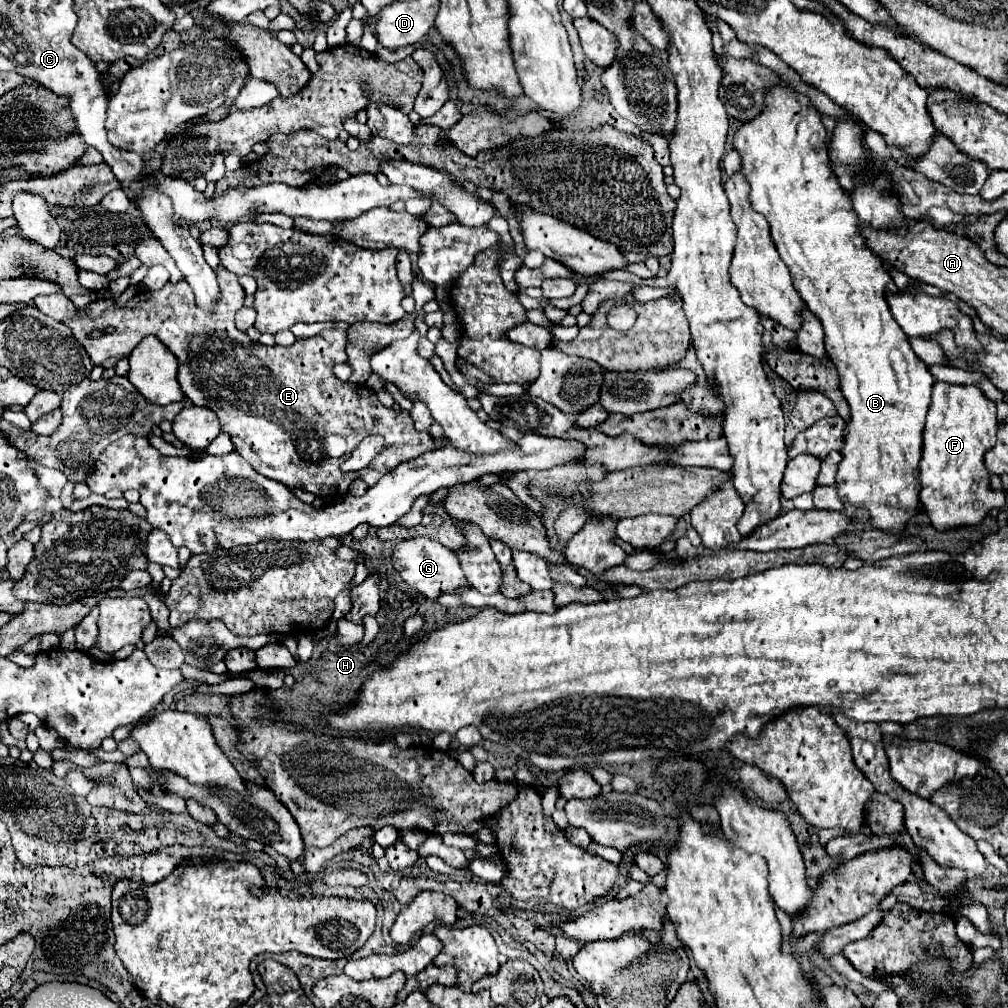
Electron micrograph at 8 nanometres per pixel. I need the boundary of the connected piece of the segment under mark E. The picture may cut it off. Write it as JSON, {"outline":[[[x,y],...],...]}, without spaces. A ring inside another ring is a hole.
{"outline":[[[221,265],[215,269],[217,271],[217,281],[221,287],[221,297],[215,313],[207,317],[207,313],[199,313],[195,309],[195,299],[191,293],[191,287],[185,281],[179,281],[179,285],[167,283],[159,291],[137,291],[133,299],[125,303],[125,307],[111,307],[103,317],[99,319],[89,319],[89,317],[73,317],[67,321],[69,329],[73,331],[75,339],[85,347],[89,353],[91,361],[95,365],[101,365],[109,357],[129,357],[133,347],[145,337],[145,335],[155,335],[159,341],[169,347],[169,351],[179,359],[179,385],[185,393],[185,397],[193,405],[205,405],[213,409],[221,421],[221,429],[227,431],[233,439],[235,451],[247,459],[247,463],[261,475],[275,479],[291,489],[305,489],[309,493],[315,493],[317,497],[327,497],[327,471],[331,467],[335,475],[333,491],[347,491],[343,485],[339,485],[339,465],[343,459],[349,457],[349,453],[369,435],[383,435],[385,437],[385,447],[377,455],[377,465],[373,469],[367,467],[363,473],[357,473],[359,479],[367,481],[367,485],[373,485],[379,481],[379,477],[389,471],[389,461],[411,461],[427,451],[433,451],[437,447],[435,439],[429,433],[421,433],[413,427],[413,421],[409,413],[401,411],[395,413],[393,409],[387,409],[385,405],[379,403],[375,391],[363,385],[353,385],[339,381],[333,375],[333,367],[337,363],[347,361],[345,353],[345,329],[341,327],[327,327],[315,337],[309,339],[297,339],[291,347],[265,347],[261,343],[255,343],[247,337],[247,333],[239,331],[233,321],[235,309],[243,307],[245,291],[239,285],[239,277]],[[113,325],[115,331],[105,333],[105,329]],[[91,331],[103,331],[101,337],[91,337]]]}

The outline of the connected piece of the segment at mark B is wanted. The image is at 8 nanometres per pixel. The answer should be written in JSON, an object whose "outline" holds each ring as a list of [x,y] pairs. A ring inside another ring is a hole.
{"outline":[[[783,79],[779,85],[765,89],[763,97],[765,109],[739,127],[733,145],[743,161],[741,171],[751,185],[751,205],[769,221],[771,237],[783,263],[791,271],[793,287],[805,301],[807,309],[817,315],[823,325],[825,349],[841,375],[841,393],[851,407],[847,441],[841,449],[843,463],[839,463],[835,487],[839,497],[845,501],[847,515],[853,515],[855,509],[863,507],[873,517],[873,527],[883,531],[901,531],[921,505],[921,435],[935,379],[929,373],[929,367],[913,353],[909,337],[889,311],[887,295],[899,293],[899,289],[887,275],[883,261],[867,249],[863,235],[859,235],[859,219],[853,213],[851,199],[841,189],[829,165],[825,143],[827,131],[821,123],[821,113],[805,93],[793,89]]]}

